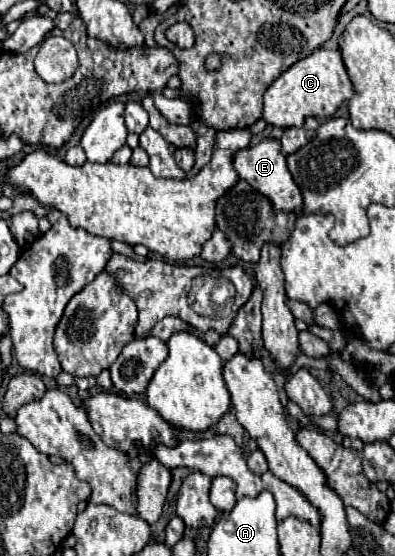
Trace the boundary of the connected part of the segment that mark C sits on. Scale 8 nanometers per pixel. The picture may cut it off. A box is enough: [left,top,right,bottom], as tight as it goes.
[262,49,354,127]

